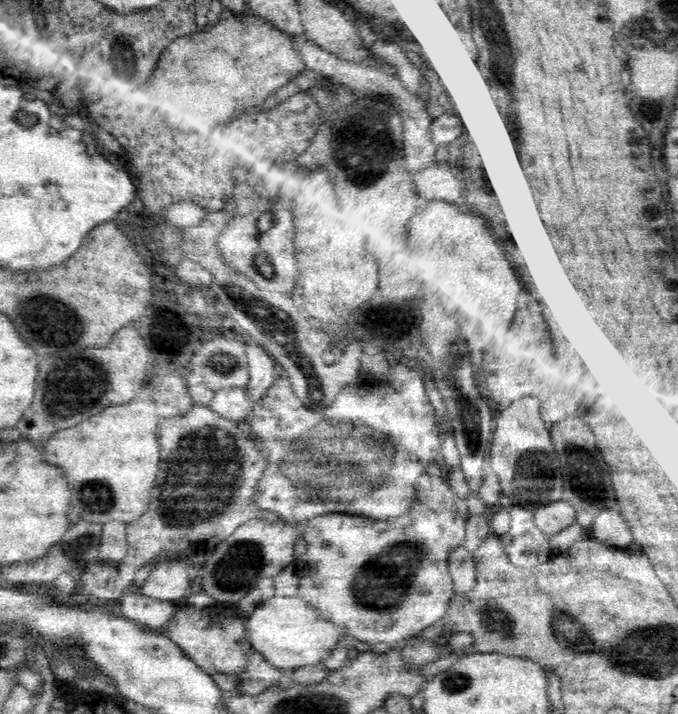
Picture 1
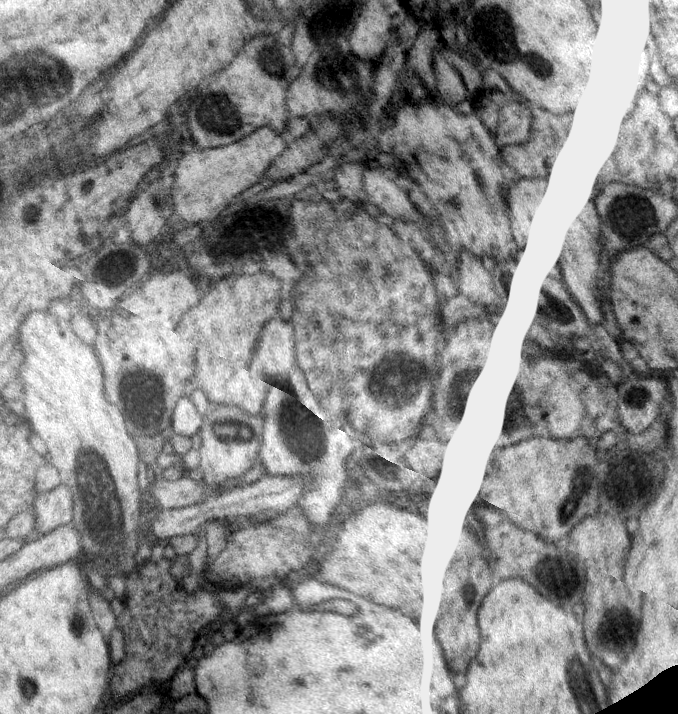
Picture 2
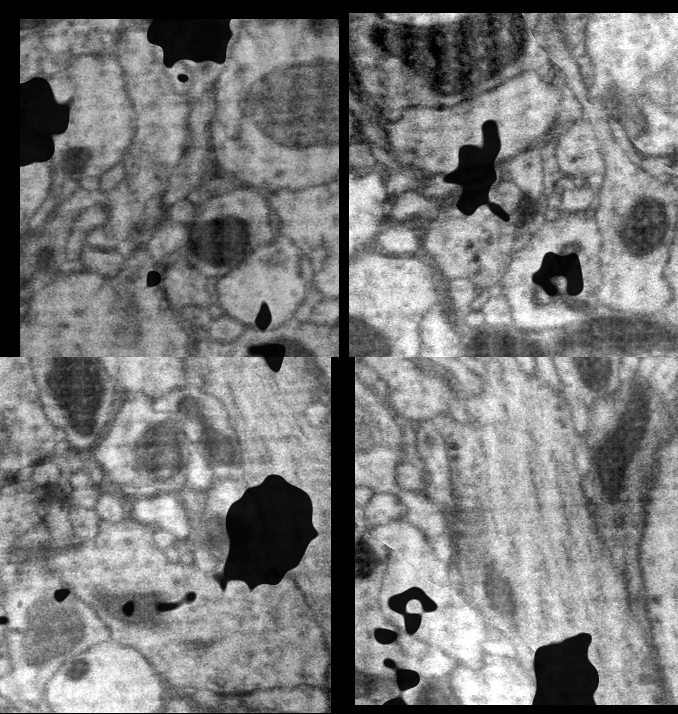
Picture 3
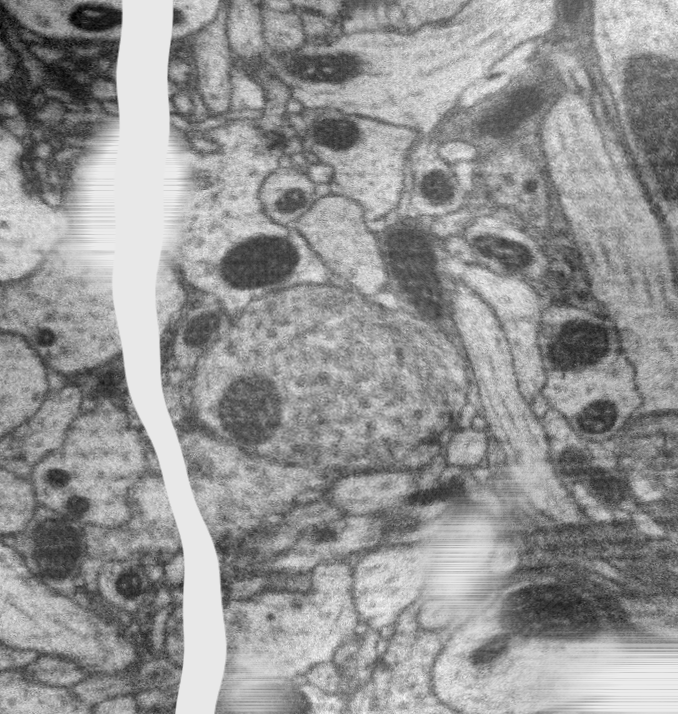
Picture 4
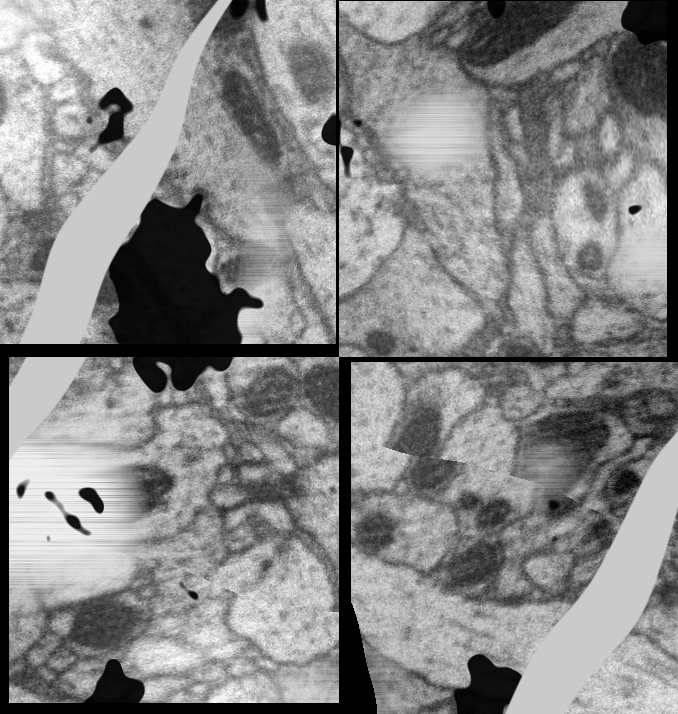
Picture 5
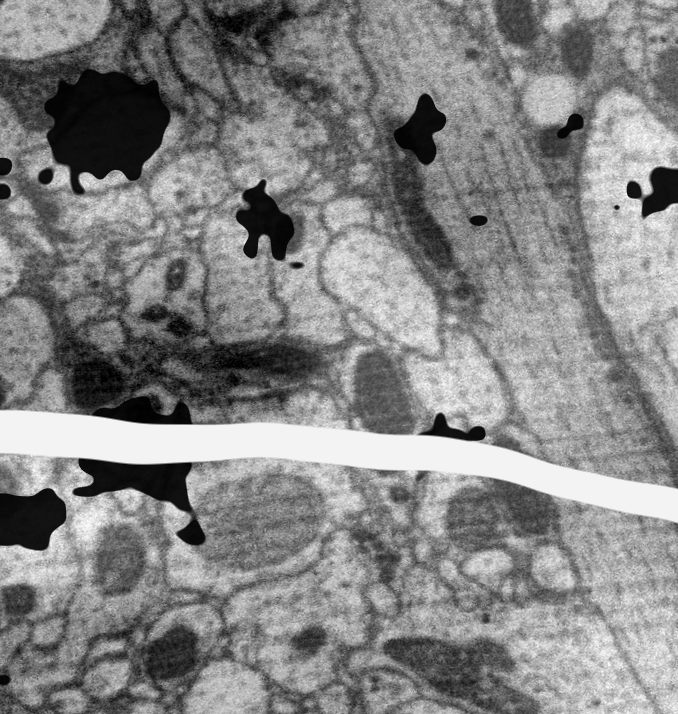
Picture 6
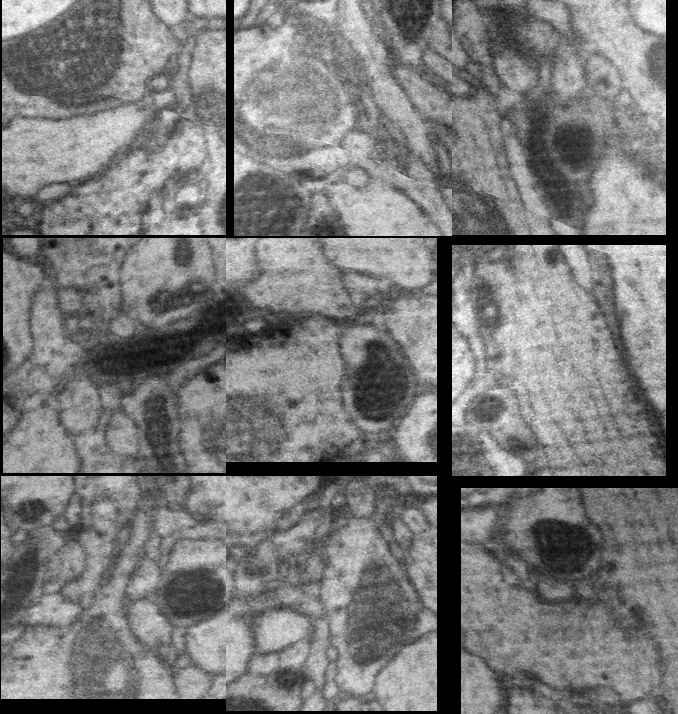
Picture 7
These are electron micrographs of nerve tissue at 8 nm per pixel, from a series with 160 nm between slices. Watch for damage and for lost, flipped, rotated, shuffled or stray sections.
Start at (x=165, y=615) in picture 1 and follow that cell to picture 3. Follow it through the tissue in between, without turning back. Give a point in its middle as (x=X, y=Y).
(x=105, y=263)

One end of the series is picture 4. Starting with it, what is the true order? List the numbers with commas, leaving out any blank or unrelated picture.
4, 2, 5, 1, 6, 3, 7

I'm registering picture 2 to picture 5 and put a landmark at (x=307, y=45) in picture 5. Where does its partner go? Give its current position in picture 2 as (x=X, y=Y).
(x=6, y=89)

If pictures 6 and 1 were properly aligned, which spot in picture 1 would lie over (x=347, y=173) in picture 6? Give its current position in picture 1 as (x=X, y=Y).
(x=428, y=126)

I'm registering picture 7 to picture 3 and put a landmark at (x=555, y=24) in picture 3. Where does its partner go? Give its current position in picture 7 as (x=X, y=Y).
(x=163, y=48)

